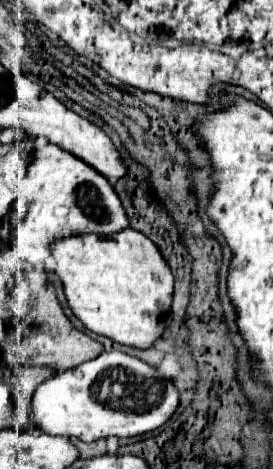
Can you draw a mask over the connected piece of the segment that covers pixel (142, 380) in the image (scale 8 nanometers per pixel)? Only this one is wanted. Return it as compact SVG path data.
M104 351L76 369L56 371L42 381L30 401L32 425L48 435L96 441L102 437L134 437L164 425L178 407L178 389L152 365L122 353Z

